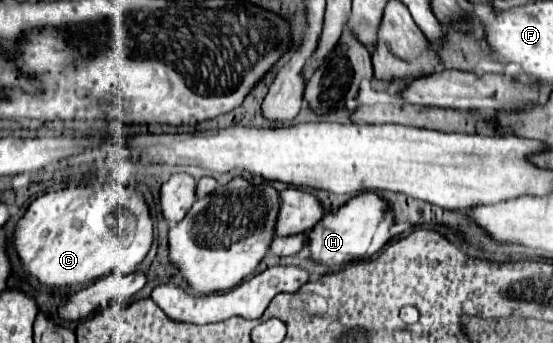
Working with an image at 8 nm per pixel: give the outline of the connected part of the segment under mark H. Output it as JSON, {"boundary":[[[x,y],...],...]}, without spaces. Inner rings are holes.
{"boundary":[[[362,193],[352,197],[346,205],[342,205],[336,213],[324,215],[314,229],[308,233],[308,259],[314,263],[322,263],[326,267],[354,263],[358,259],[368,259],[378,253],[390,241],[392,213],[386,203],[376,197],[376,193]]]}

